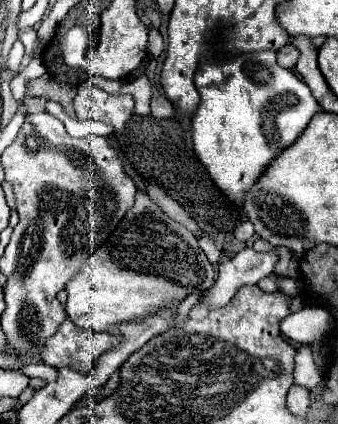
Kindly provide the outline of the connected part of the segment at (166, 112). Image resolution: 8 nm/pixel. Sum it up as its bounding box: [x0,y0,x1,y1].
[151,94,175,118]

